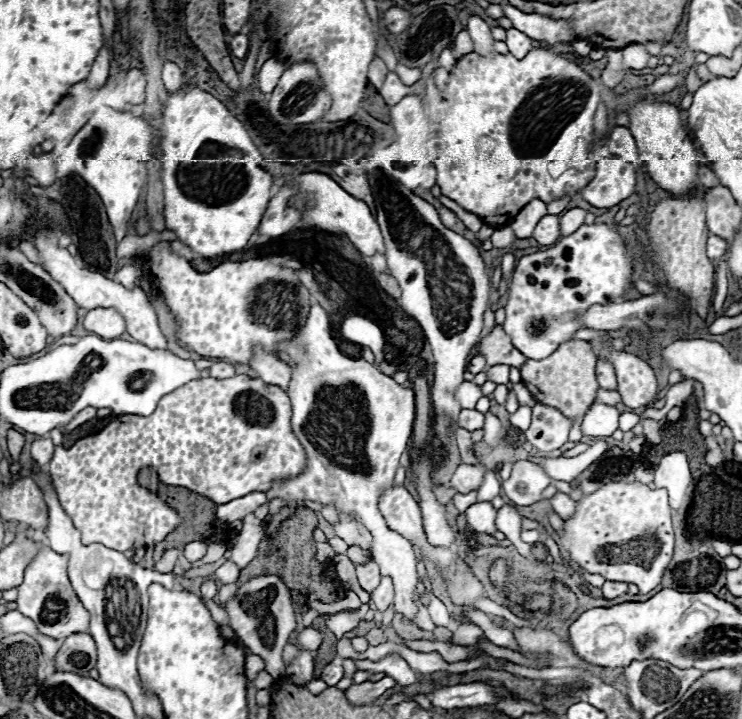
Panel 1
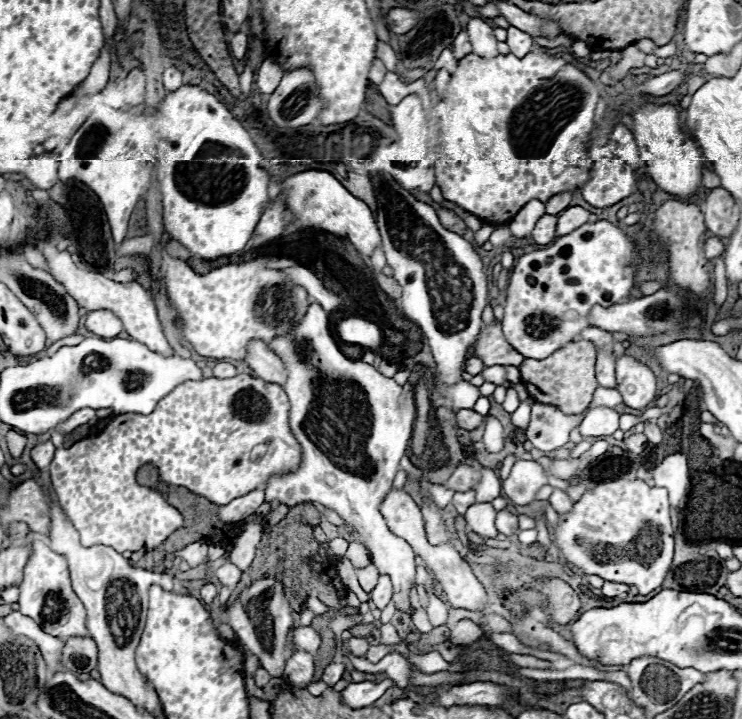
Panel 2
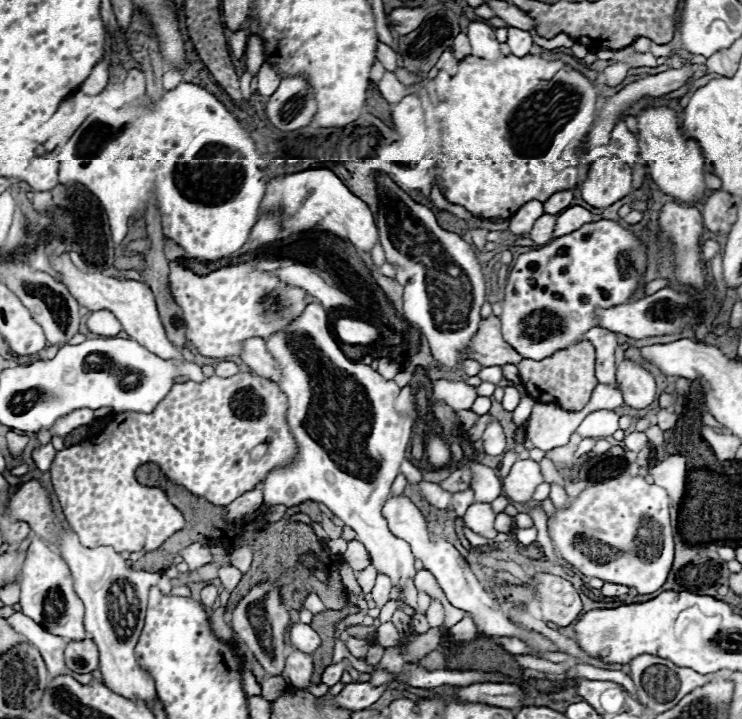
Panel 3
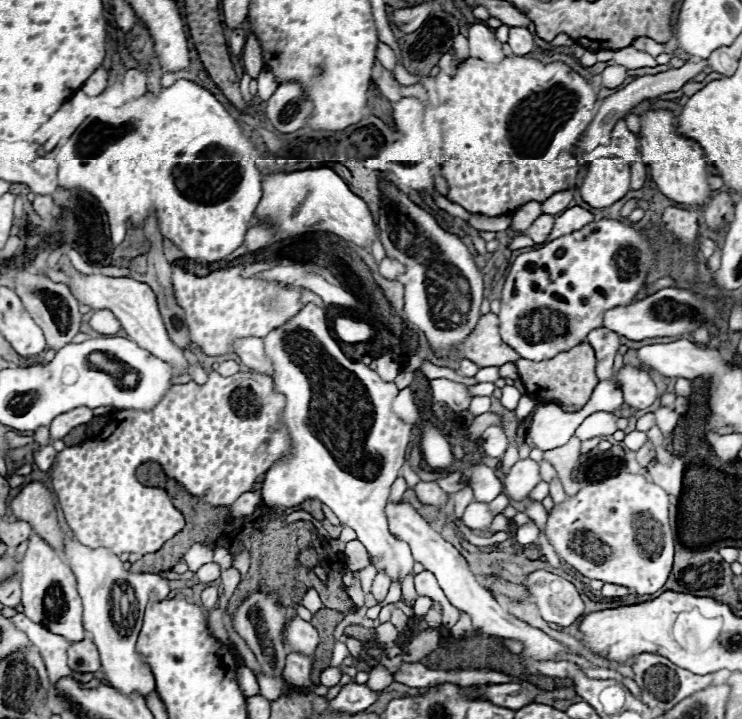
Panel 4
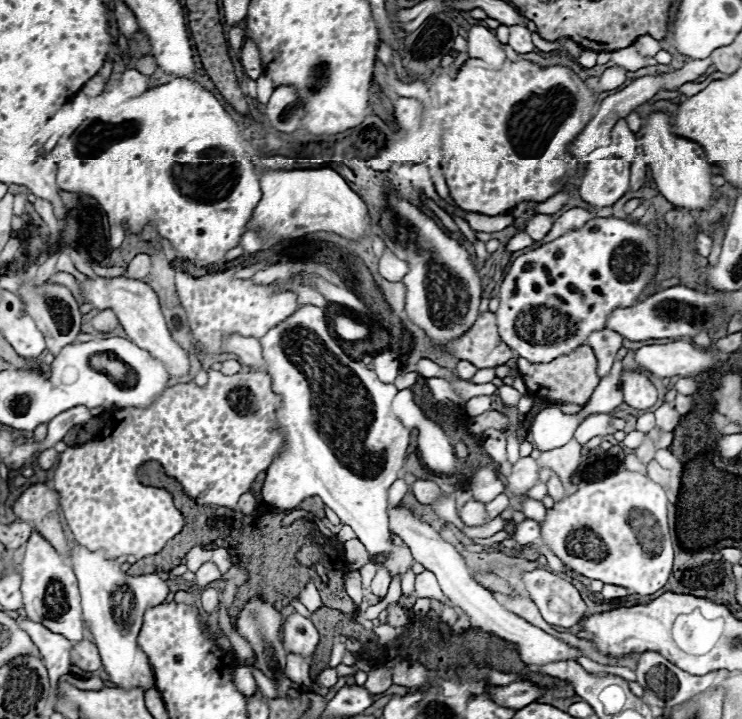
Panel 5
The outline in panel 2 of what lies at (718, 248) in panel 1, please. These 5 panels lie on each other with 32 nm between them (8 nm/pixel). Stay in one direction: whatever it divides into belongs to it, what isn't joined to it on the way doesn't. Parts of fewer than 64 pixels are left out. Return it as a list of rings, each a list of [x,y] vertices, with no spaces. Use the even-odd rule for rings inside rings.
[[[708,238],[704,244],[704,252],[706,252],[706,258],[712,260],[724,252],[724,244],[718,238]]]

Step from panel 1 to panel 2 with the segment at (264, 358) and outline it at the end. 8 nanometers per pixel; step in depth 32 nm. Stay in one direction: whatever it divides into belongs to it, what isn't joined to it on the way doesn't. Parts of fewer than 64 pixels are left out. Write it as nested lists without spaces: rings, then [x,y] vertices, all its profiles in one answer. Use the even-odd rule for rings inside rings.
[[[250,340],[246,360],[244,360],[254,372],[258,372],[258,378],[274,384],[284,384],[286,382],[286,370],[282,362],[268,350],[262,340]]]

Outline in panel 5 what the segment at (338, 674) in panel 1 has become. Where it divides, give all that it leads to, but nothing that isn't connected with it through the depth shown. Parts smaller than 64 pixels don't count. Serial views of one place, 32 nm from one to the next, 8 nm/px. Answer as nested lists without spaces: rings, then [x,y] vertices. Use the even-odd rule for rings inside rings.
[[[334,668],[322,670],[322,672],[318,674],[318,678],[316,678],[316,686],[326,686],[326,688],[334,686],[336,682],[338,682],[338,676],[336,676],[336,670],[334,670]]]

